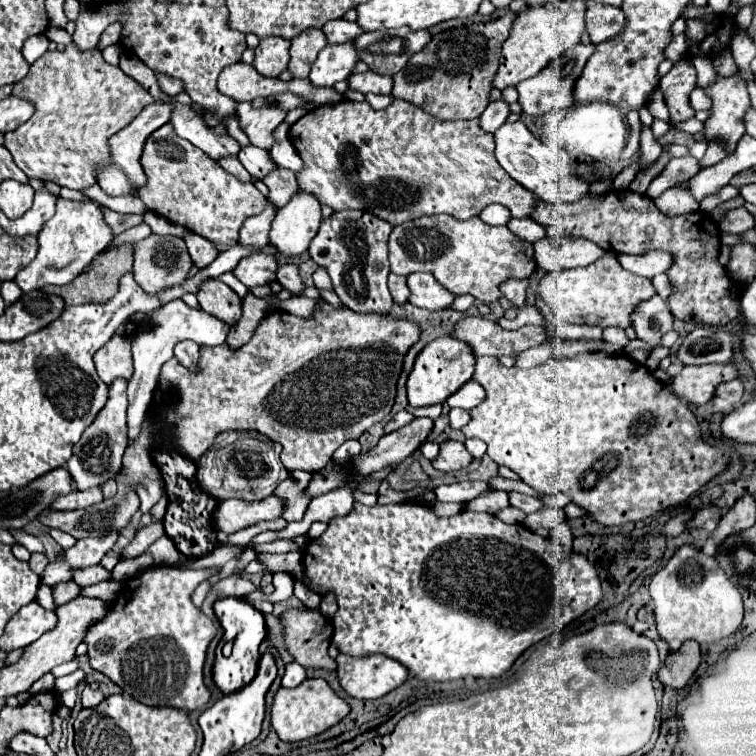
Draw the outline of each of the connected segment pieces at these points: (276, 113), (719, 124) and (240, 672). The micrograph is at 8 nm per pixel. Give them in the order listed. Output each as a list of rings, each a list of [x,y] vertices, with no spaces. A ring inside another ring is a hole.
[[[251,101],[237,105],[237,119],[241,129],[247,133],[251,145],[269,149],[273,145],[271,131],[285,119],[287,113],[283,109],[275,109],[275,105],[261,105],[255,109]]]
[[[739,73],[723,77],[715,75],[715,81],[703,89],[711,101],[711,117],[705,121],[705,135],[709,141],[723,139],[729,151],[735,151],[737,141],[745,135],[743,117],[749,109],[749,93],[747,83]]]
[[[219,599],[215,605],[215,617],[219,619],[221,627],[223,627],[223,639],[217,645],[215,651],[215,663],[213,663],[213,683],[217,685],[217,689],[223,695],[235,693],[239,689],[243,689],[243,685],[249,685],[257,673],[257,663],[259,663],[259,645],[265,639],[267,631],[265,631],[265,619],[263,613],[257,611],[253,605],[241,601],[241,599]],[[233,639],[233,653],[229,657],[221,655],[221,649],[227,641]]]

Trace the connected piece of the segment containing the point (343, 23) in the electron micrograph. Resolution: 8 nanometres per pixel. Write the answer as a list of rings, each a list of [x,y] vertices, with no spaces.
[[[335,19],[335,21],[329,21],[327,25],[323,25],[323,33],[327,35],[329,43],[345,43],[345,41],[353,41],[355,37],[359,37],[365,31],[359,29],[359,23],[355,23],[355,21]]]

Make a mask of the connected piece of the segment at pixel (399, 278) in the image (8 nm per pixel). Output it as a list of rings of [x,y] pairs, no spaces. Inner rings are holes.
[[[389,273],[389,291],[391,291],[391,295],[393,295],[397,305],[405,305],[407,303],[409,289],[407,289],[407,279],[403,275]]]

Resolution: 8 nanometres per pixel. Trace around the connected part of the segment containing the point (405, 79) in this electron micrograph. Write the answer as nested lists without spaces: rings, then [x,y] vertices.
[[[507,11],[501,19],[491,21],[491,23],[475,23],[475,25],[467,25],[467,27],[459,27],[459,29],[451,29],[449,37],[445,33],[437,33],[433,35],[431,43],[425,45],[419,53],[415,53],[407,65],[393,75],[393,91],[391,95],[395,99],[407,99],[411,103],[415,103],[417,107],[421,107],[423,111],[439,117],[439,119],[475,119],[479,117],[485,107],[489,105],[491,99],[491,81],[495,79],[495,73],[499,69],[499,53],[501,53],[501,45],[503,41],[509,37],[511,31],[511,23],[515,19],[515,13]]]

